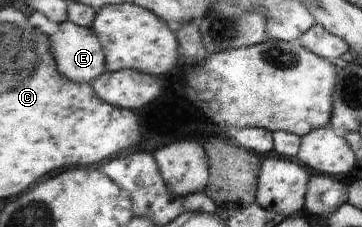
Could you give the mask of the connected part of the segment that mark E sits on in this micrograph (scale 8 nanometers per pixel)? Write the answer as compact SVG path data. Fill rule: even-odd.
M64 22L60 25L58 32L50 36L52 50L58 60L60 72L64 73L70 80L79 83L94 83L107 71L107 56L102 40L93 27L84 28L75 22Z

